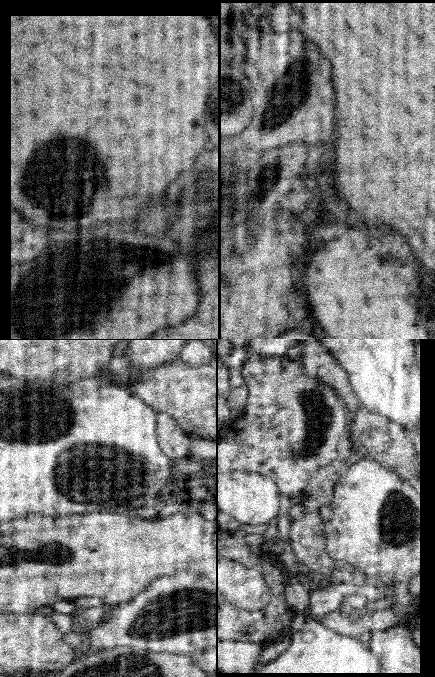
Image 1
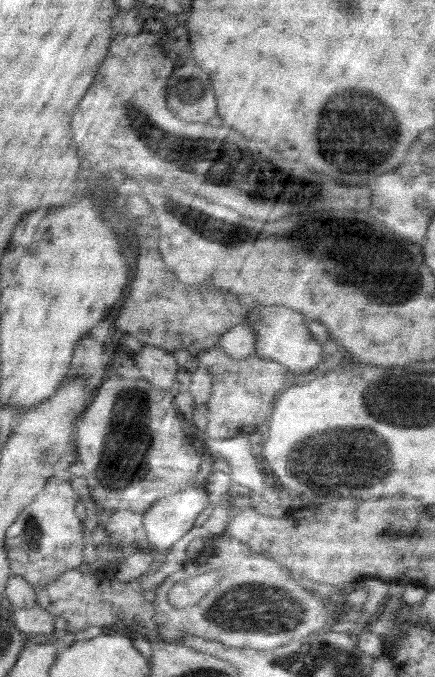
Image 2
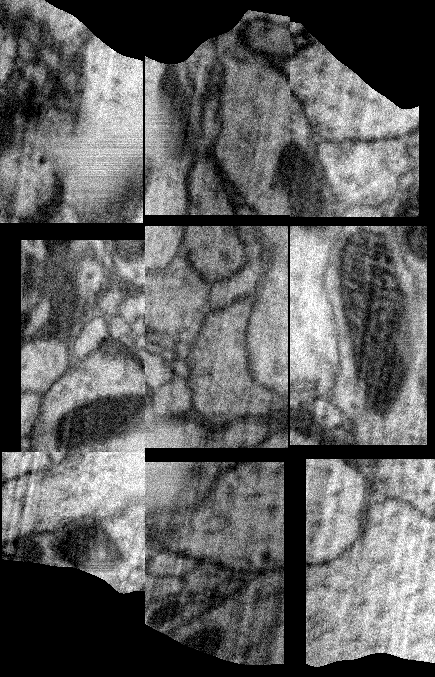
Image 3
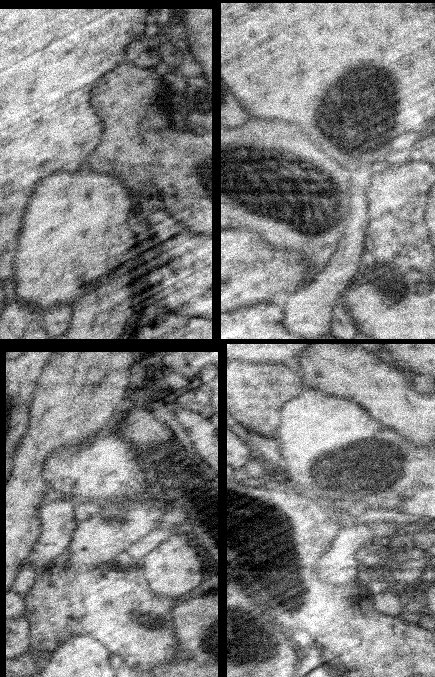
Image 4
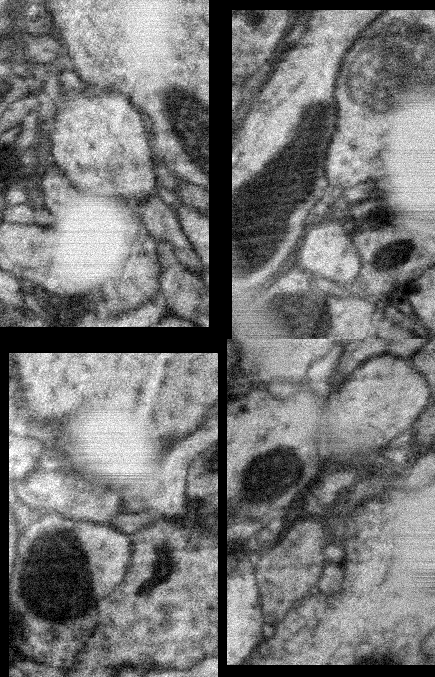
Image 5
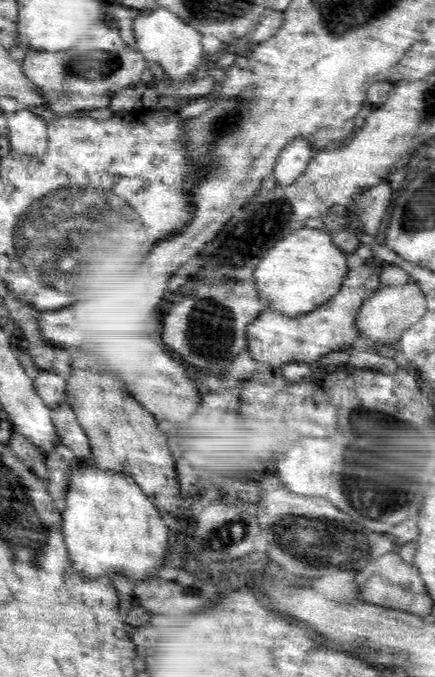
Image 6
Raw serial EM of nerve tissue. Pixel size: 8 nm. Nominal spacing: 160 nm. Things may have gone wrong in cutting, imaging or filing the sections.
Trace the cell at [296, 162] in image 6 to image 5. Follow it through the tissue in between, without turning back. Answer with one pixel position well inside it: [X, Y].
[426, 467]

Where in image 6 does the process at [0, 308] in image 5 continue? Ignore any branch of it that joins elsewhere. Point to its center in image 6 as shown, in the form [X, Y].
[275, 338]

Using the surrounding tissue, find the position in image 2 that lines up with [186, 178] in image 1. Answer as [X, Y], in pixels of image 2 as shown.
[233, 153]

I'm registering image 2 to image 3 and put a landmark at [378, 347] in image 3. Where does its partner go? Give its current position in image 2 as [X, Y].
[229, 169]

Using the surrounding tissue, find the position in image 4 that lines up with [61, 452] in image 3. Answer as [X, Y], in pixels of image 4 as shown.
[72, 487]

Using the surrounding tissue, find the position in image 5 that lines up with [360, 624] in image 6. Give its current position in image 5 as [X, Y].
[49, 418]

